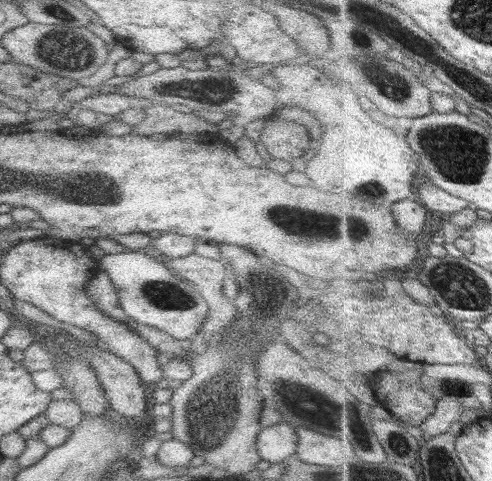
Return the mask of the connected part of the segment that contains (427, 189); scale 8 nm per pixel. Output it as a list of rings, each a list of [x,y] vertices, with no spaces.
[[[431,180],[424,182],[417,189],[416,199],[420,200],[429,210],[442,218],[448,214],[461,212],[467,207],[471,207],[469,201],[464,198],[449,194],[446,190],[441,190],[435,186]]]

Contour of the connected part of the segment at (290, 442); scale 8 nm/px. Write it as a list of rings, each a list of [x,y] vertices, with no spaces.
[[[280,422],[262,428],[256,437],[256,450],[260,460],[271,464],[281,464],[296,453],[297,436],[293,428]]]

